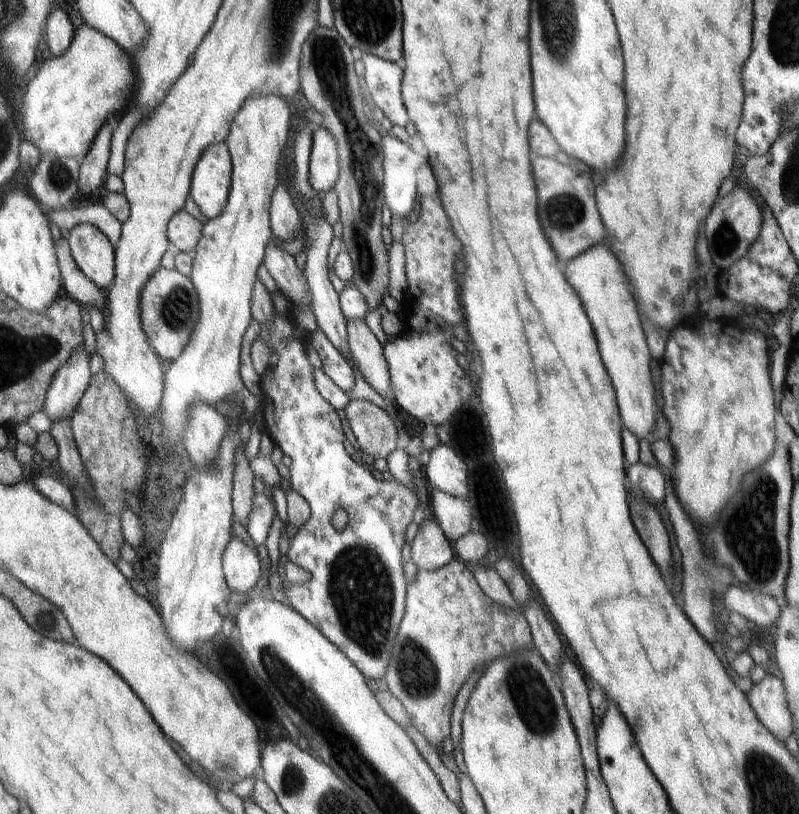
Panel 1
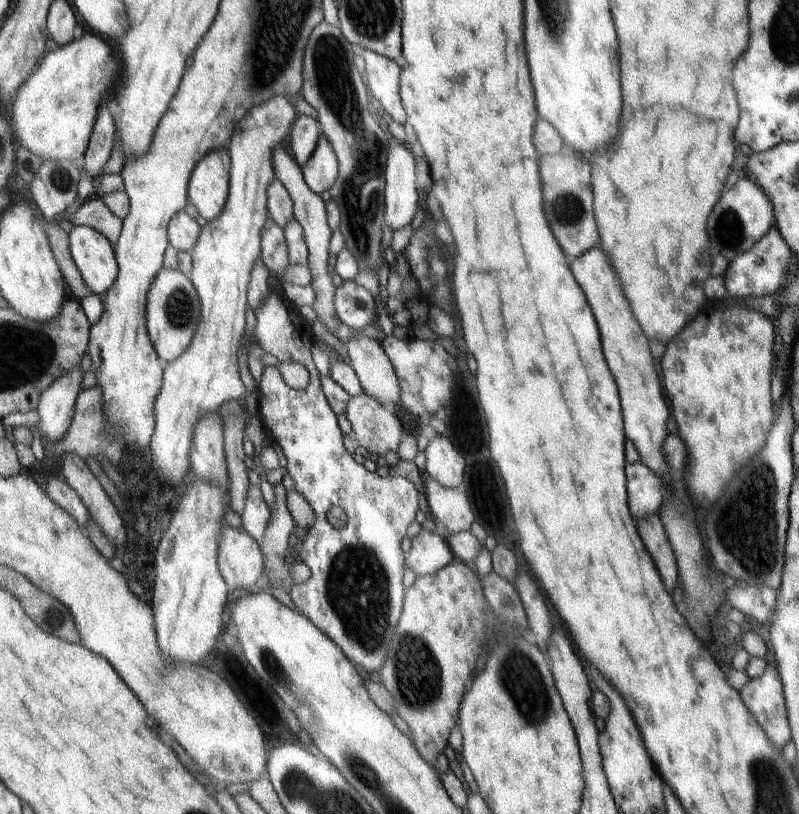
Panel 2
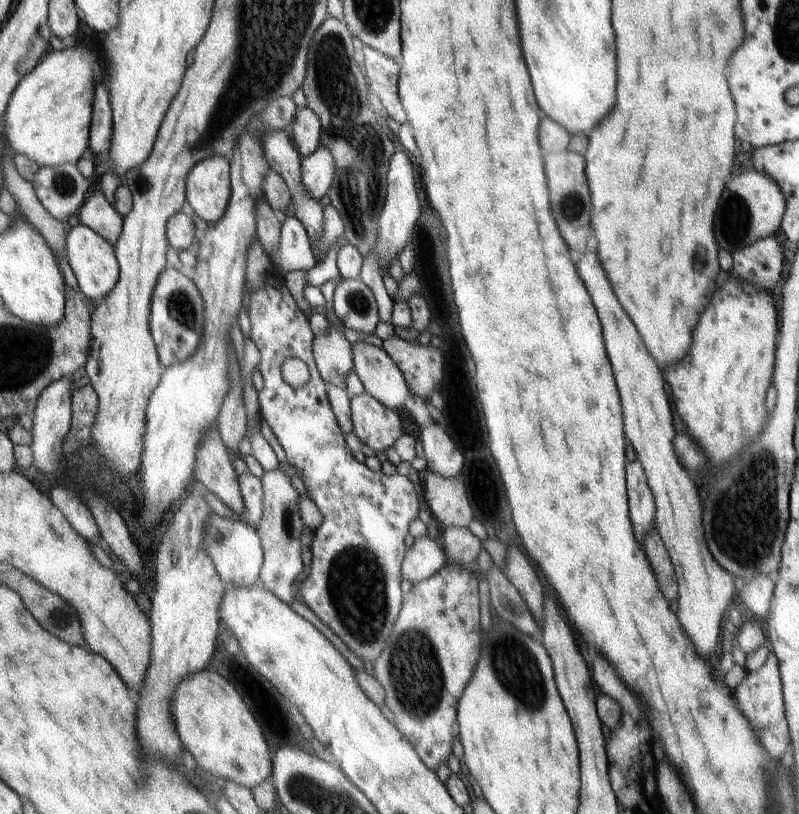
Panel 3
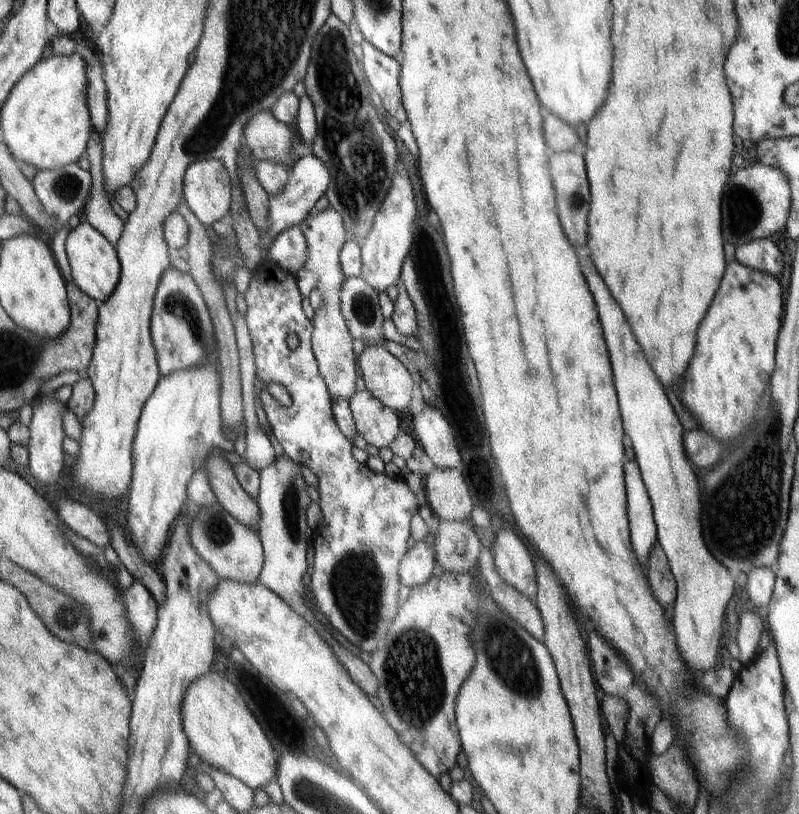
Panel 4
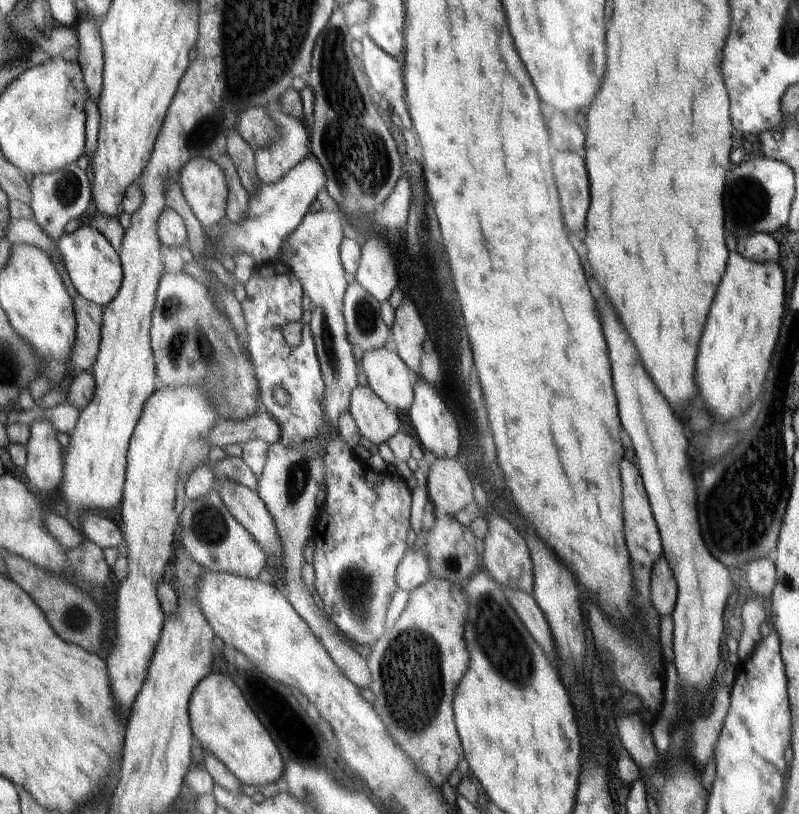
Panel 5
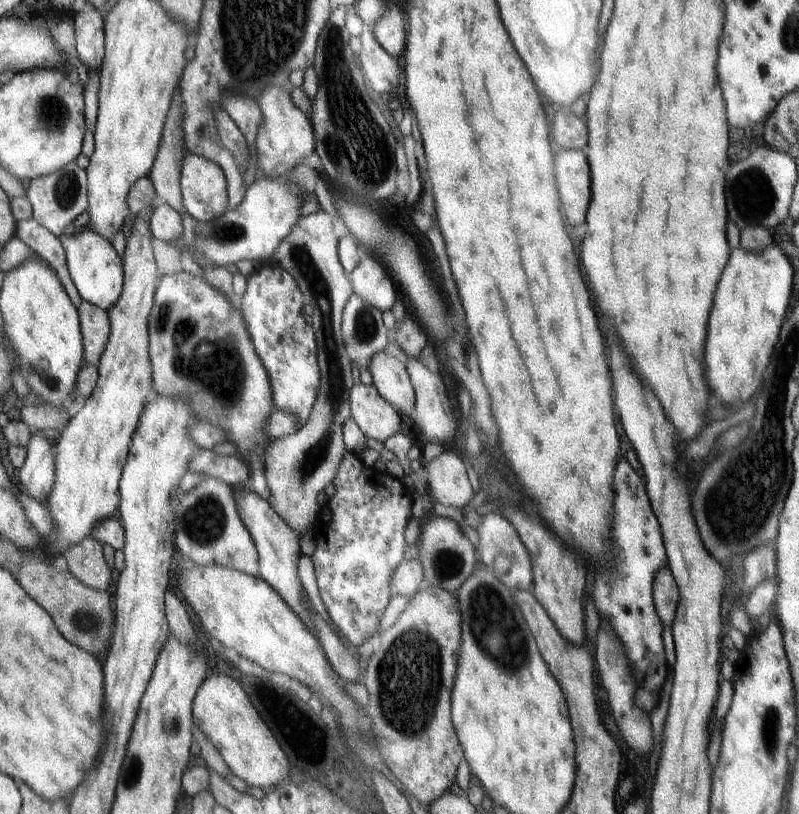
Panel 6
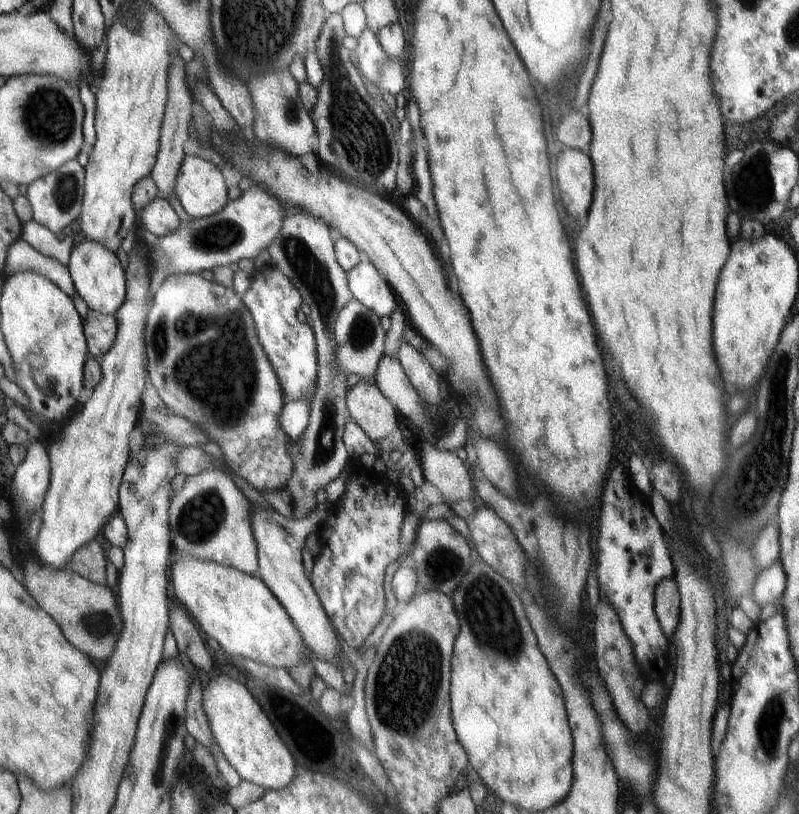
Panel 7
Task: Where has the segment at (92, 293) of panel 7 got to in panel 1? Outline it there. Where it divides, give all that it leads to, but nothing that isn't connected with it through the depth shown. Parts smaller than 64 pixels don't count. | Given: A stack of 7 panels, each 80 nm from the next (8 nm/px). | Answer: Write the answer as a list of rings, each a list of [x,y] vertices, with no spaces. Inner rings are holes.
[[[90,223],[77,224],[69,232],[67,241],[79,269],[106,292],[115,279],[115,249],[112,243],[97,226]]]

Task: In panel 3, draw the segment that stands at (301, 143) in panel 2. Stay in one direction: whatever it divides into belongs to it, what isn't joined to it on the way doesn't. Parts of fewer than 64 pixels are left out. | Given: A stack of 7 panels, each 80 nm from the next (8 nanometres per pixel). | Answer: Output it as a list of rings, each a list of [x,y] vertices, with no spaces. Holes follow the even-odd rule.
[[[308,106],[299,108],[292,123],[293,145],[301,158],[313,153],[320,145],[321,124],[318,115]]]

